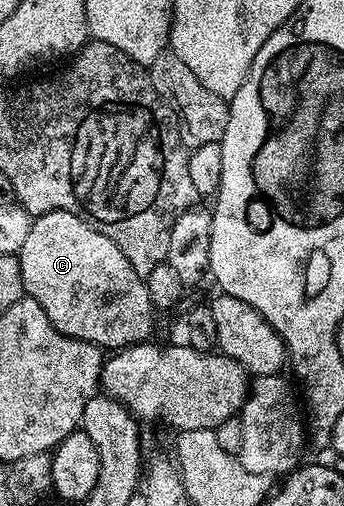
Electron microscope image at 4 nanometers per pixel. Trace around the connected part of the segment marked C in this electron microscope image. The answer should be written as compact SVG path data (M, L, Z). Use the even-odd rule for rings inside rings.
M49 211L36 217L17 257L26 295L43 306L52 325L63 335L91 341L105 350L120 350L132 344L144 343L152 337L150 334L155 326L157 311L150 298L146 279L131 266L115 242L91 227L81 216L70 211Z

